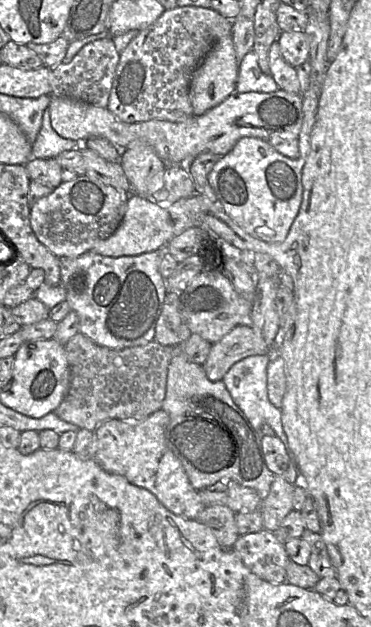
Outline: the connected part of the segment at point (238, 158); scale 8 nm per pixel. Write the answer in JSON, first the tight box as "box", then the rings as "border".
{"box":[208,83,321,243],"border":[[[310,83],[307,91],[302,94],[303,124],[298,136],[299,156],[290,159],[277,152],[267,140],[255,137],[241,138],[234,148],[222,156],[208,174],[208,182],[213,188],[218,201],[225,213],[245,232],[267,243],[283,242],[293,224],[303,199],[302,170],[311,149],[311,133],[316,122],[318,101],[321,88]]]}

